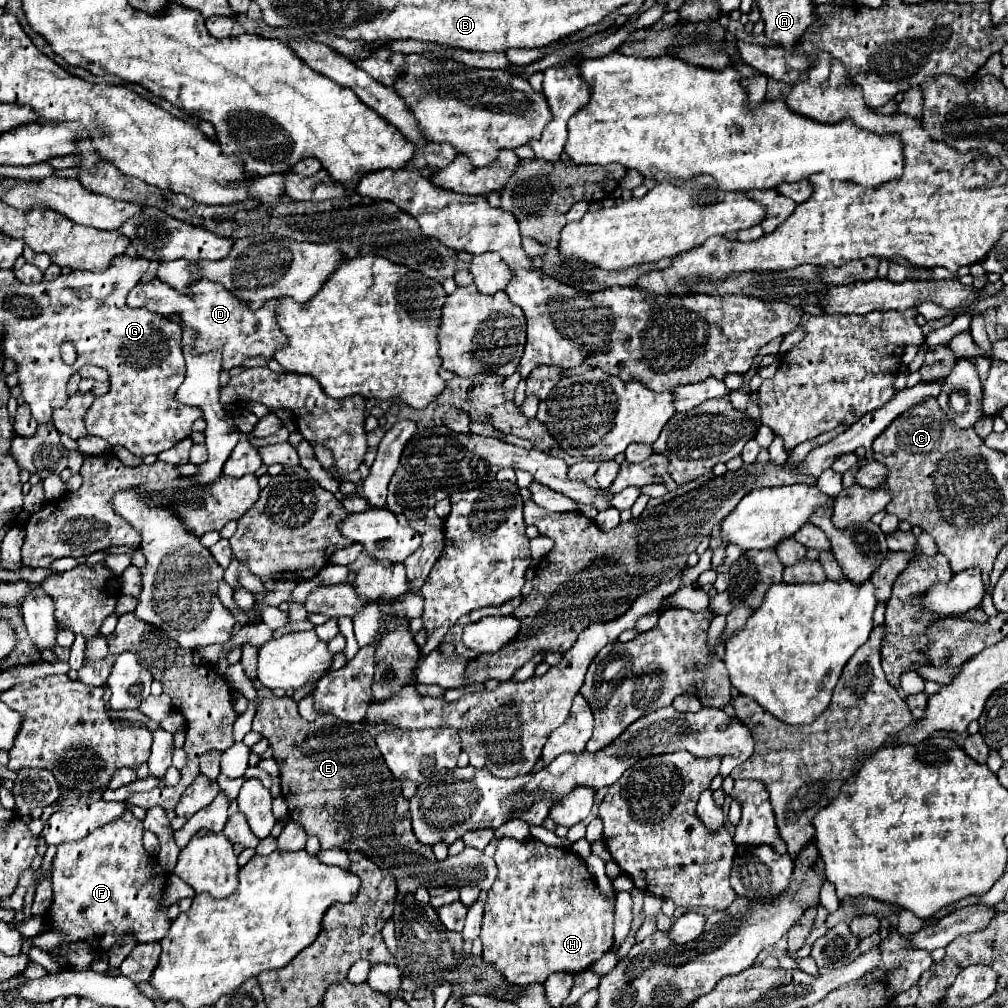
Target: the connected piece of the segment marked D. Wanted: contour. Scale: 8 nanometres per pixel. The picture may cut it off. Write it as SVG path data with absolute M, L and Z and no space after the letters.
M154 278L148 284L136 284L126 298L126 306L130 306L130 308L144 306L144 308L148 308L156 314L168 316L168 318L172 314L180 314L182 320L198 332L194 352L208 352L208 350L220 348L224 370L242 366L242 362L252 356L272 358L274 350L278 346L286 344L286 336L282 334L282 330L278 328L278 324L274 320L276 302L266 302L258 310L248 310L242 306L242 302L238 298L234 298L228 290L224 290L224 286L210 282L210 280L198 280L198 282L194 282L194 286L190 286L190 294L180 294L174 288L170 288L168 284Z

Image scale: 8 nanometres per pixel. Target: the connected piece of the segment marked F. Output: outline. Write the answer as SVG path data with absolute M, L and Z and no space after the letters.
M126 810L120 818L114 822L108 822L106 826L100 826L92 834L88 834L84 840L74 844L58 846L58 852L52 860L52 904L46 912L46 924L52 932L62 934L62 942L52 948L50 956L56 960L62 970L66 970L64 958L58 954L58 950L64 944L74 942L86 942L98 952L108 952L118 938L132 936L138 942L160 942L170 926L172 920L168 918L168 908L162 910L162 890L166 888L166 872L158 864L154 856L148 856L142 846L142 822L134 818L130 810Z

